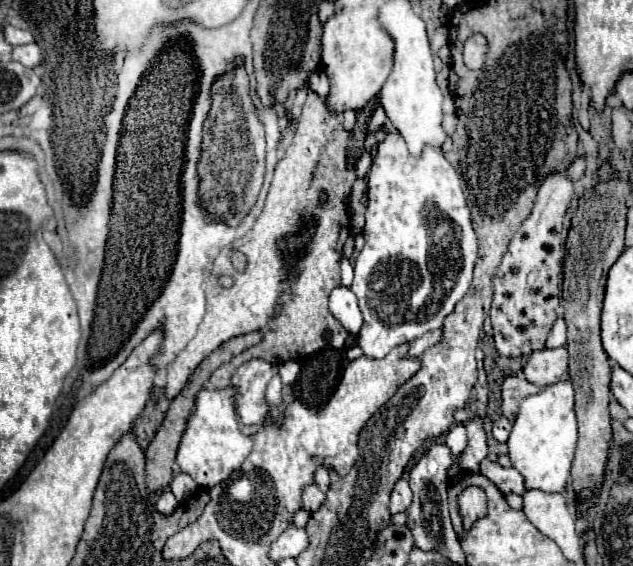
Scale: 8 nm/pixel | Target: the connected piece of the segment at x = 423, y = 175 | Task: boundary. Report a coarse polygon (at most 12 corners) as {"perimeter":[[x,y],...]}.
{"perimeter":[[398,130],[366,178],[352,292],[384,358],[442,328],[478,238],[460,174]]}

